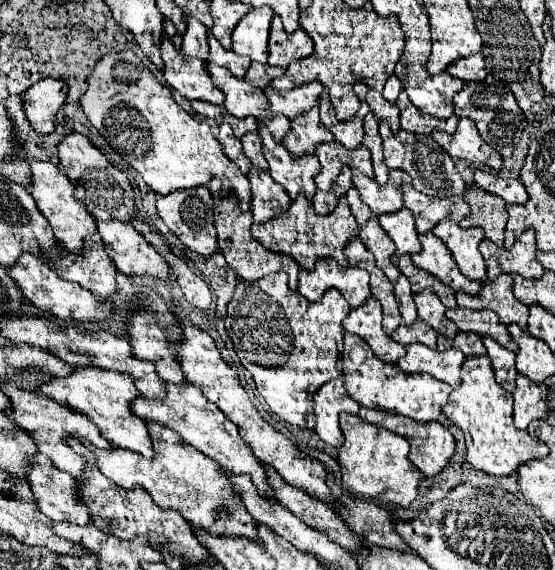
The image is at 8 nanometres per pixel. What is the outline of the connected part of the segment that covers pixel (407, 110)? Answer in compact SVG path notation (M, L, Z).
M404 90L400 92L400 96L396 100L396 106L400 108L400 128L406 130L406 132L426 134L426 136L430 136L434 130L442 130L442 132L448 132L448 134L454 134L456 132L456 126L458 126L458 118L456 116L454 116L454 124L450 124L450 120L432 118L432 116L420 112L408 100L408 96L404 94Z

